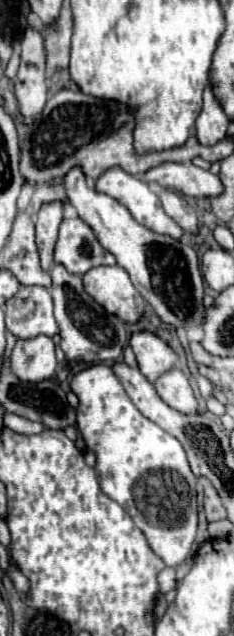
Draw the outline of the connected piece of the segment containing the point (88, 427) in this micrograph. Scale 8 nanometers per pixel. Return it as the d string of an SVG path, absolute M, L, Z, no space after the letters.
M92 365L72 379L72 391L78 395L80 405L76 409L78 413L78 429L86 441L86 447L92 449L96 455L96 467L98 467L98 483L100 489L114 499L118 505L122 505L136 527L146 535L152 551L170 567L180 565L186 555L192 549L196 527L198 527L198 511L196 511L196 477L192 475L186 453L178 439L168 435L164 429L154 425L150 419L146 419L136 405L126 395L120 379L114 375L112 367L104 365Z

